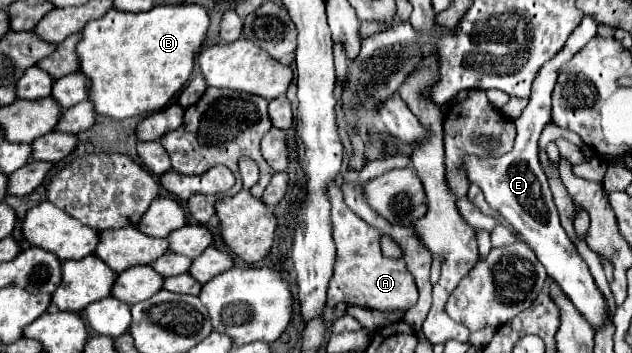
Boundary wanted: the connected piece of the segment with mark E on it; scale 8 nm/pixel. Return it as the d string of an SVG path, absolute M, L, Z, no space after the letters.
M584 16L582 24L570 34L564 50L558 52L550 62L546 62L542 66L540 74L536 76L536 80L532 84L532 94L530 94L528 106L524 108L522 116L514 122L518 128L514 150L508 152L506 156L500 156L500 158L478 158L478 156L468 154L464 158L464 172L470 180L470 184L480 186L486 202L510 222L510 226L522 236L522 240L528 246L532 246L532 250L536 250L536 256L542 262L542 266L546 268L548 276L556 284L560 284L560 288L572 300L572 304L578 308L578 312L584 314L584 318L592 324L594 330L600 330L610 322L610 310L608 310L606 298L598 290L598 286L594 284L594 278L592 278L586 262L578 256L576 246L566 236L564 228L560 226L558 210L554 206L552 192L548 188L548 178L546 178L546 174L540 166L540 160L538 160L538 138L540 138L544 126L550 122L550 94L556 84L556 74L558 74L560 66L564 62L568 62L582 48L582 44L586 40L590 40L590 36L596 34L596 30L598 30L598 24L590 16Z

